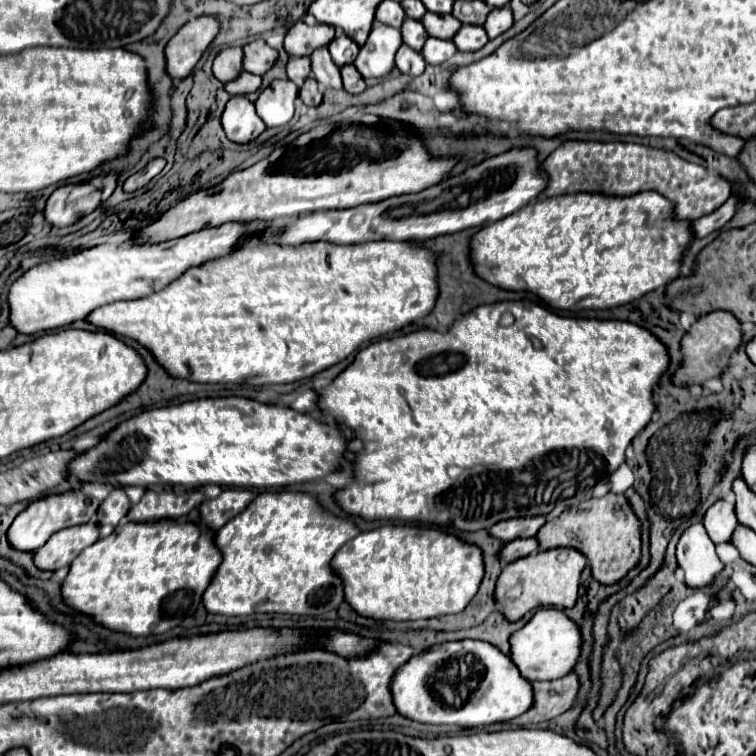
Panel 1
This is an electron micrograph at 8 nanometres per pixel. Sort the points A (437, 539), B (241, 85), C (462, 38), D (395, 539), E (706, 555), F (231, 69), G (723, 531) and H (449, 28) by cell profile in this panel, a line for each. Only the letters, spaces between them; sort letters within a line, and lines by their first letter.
A D
B
C
E
F
G
H

